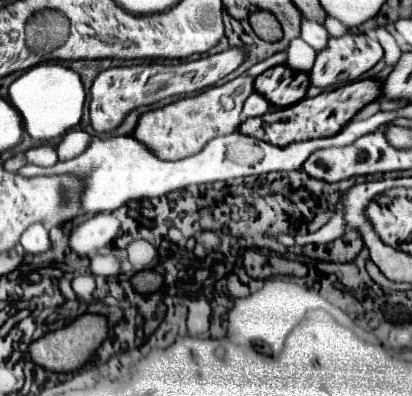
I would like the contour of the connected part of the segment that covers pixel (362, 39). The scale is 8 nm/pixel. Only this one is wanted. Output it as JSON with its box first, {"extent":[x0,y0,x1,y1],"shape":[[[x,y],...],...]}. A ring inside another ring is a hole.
{"extent":[310,33,384,89],"shape":[[[346,33],[342,37],[332,37],[328,41],[328,47],[320,55],[316,55],[316,63],[310,71],[310,81],[312,81],[312,85],[322,87],[322,89],[326,89],[330,85],[336,85],[340,81],[340,77],[344,77],[344,75],[346,75],[346,79],[356,81],[362,73],[370,71],[382,57],[384,57],[382,45],[368,35]]]}

